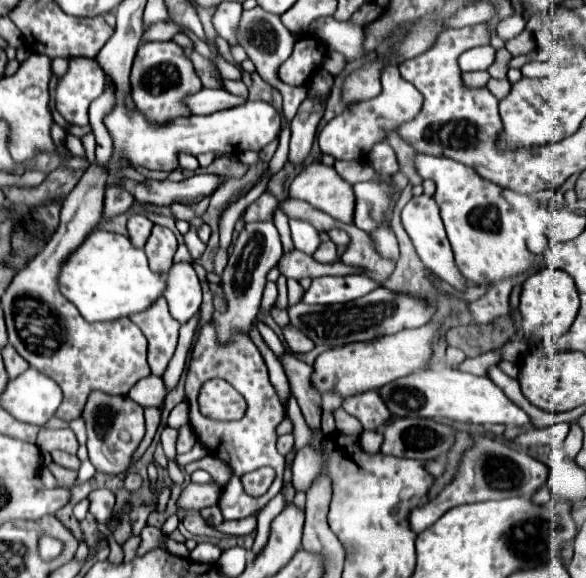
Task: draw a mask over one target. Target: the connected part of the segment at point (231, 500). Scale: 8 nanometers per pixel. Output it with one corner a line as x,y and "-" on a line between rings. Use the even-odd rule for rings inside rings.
205,324
199,330
199,336
197,336
193,350
191,350
191,362
189,362
189,370
187,370
185,392
189,396
189,420
193,424
197,438
209,448
209,454
213,454
213,456
217,456
217,458
221,458
233,466
233,478
225,486
221,502
219,502
219,508
221,508
225,520
239,520
239,518
247,518
247,516
259,512
281,490
283,466
285,466
285,458
277,452
277,424
285,418
285,408
283,408
273,384
269,382
267,366
265,366
261,352
249,340
249,336
235,336
235,340
227,348
219,346
215,340
213,326
-
207,376
225,378
245,398
247,412
241,420
235,420
235,422
209,420
207,416
203,416
199,412
197,396
199,396
201,386
207,382
-
263,466
271,466
275,470
275,480
263,496
253,498
253,496
245,494
243,484
241,484
241,476
247,472
259,470

